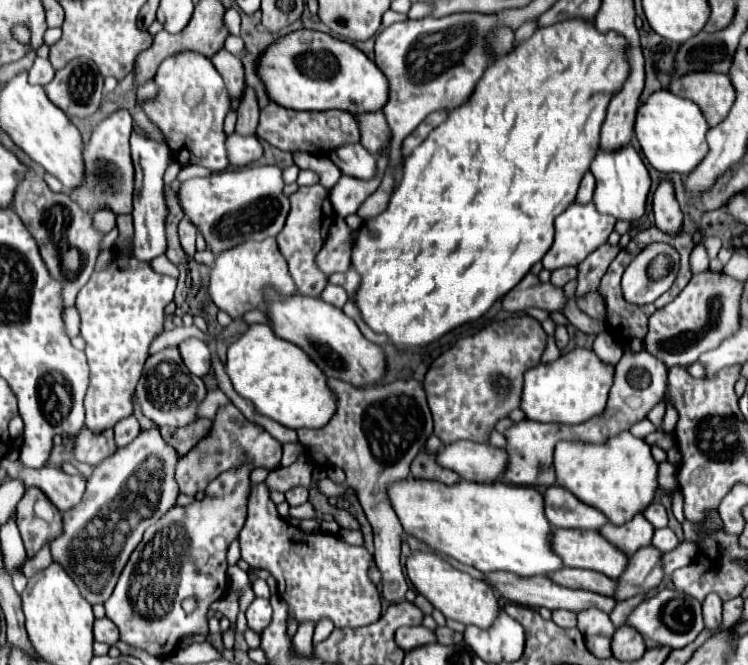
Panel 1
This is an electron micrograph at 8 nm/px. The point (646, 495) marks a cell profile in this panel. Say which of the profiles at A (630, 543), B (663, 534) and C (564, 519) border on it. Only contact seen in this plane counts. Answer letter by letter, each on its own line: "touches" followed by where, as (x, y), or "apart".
A: touches (626, 521)
B: apart
C: touches (583, 501)

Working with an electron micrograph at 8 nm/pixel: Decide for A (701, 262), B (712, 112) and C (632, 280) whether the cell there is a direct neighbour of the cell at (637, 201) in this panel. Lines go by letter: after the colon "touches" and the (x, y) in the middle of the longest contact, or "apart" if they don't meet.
A: apart
B: apart
C: apart

